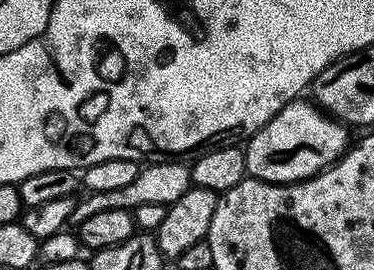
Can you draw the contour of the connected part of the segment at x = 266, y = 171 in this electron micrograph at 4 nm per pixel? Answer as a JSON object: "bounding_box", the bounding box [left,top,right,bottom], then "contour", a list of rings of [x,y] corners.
{"bounding_box":[244,99,350,185],"contour":[[[297,99],[286,103],[258,132],[247,138],[244,158],[248,168],[247,176],[257,181],[272,181],[276,185],[290,185],[293,181],[305,181],[316,177],[323,169],[329,169],[340,160],[350,148],[349,126],[343,121],[329,117],[319,105],[308,99]]]}

